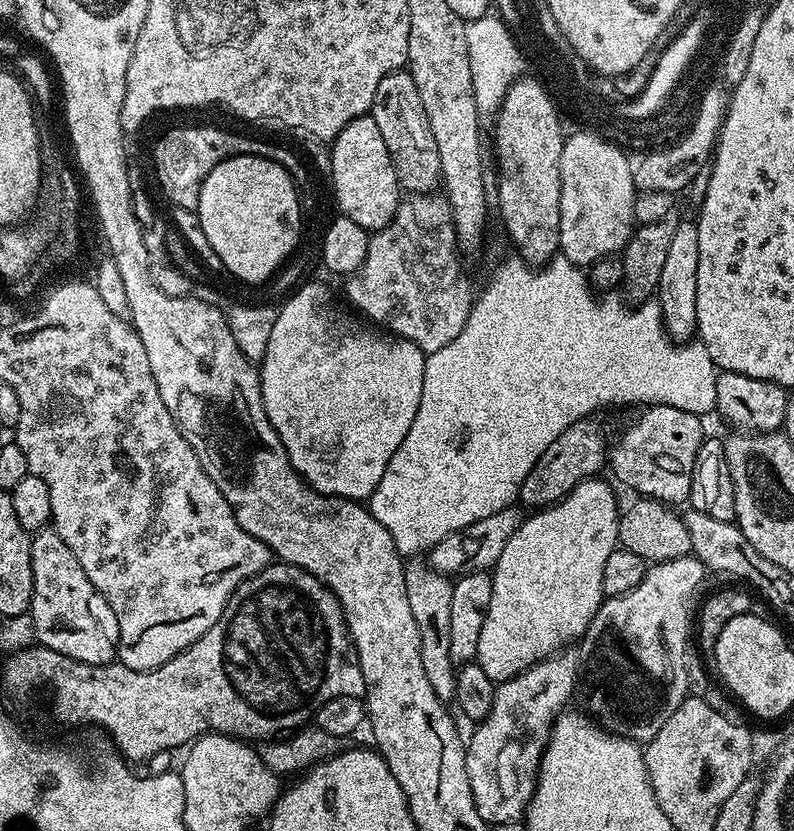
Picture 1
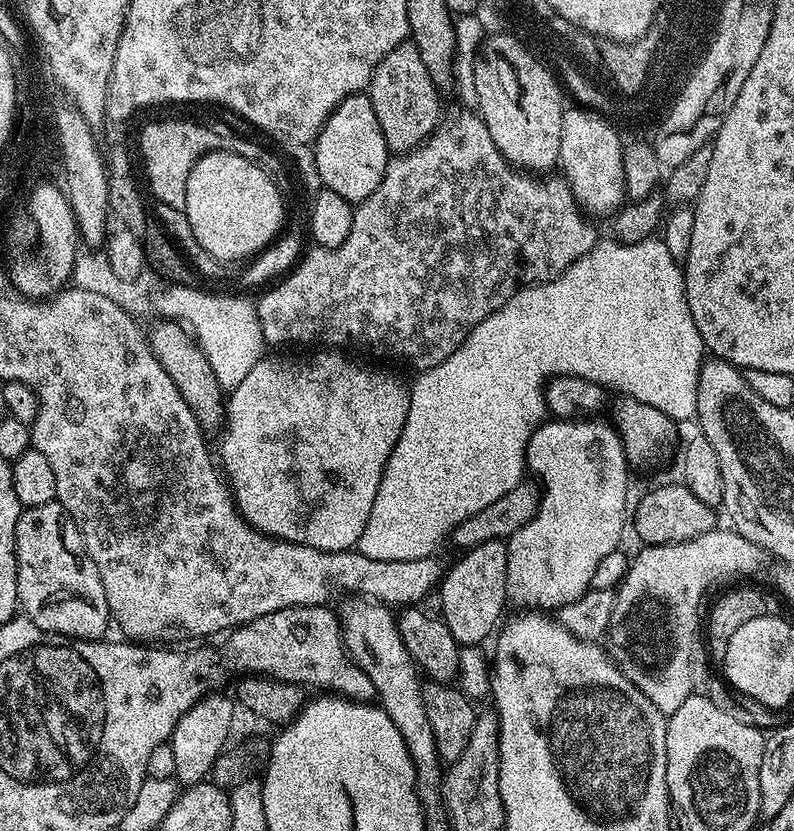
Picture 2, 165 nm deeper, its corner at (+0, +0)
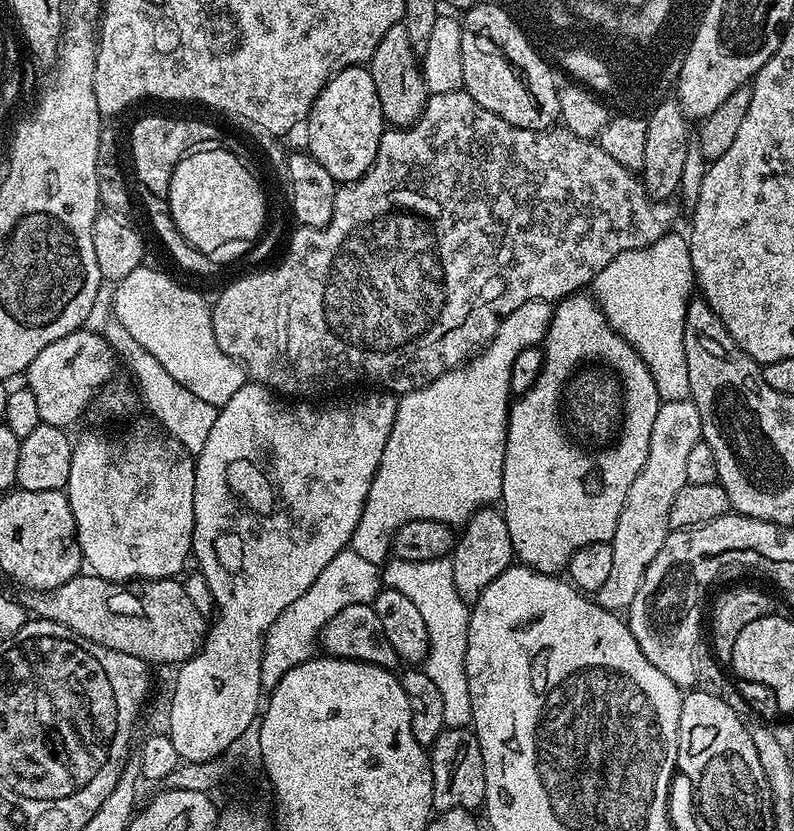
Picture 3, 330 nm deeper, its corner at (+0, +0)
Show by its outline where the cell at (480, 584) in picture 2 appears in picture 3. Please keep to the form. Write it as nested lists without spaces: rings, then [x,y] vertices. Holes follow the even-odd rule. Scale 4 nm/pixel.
[[[499,507],[480,508],[468,517],[459,533],[456,547],[450,553],[454,570],[454,586],[458,586],[458,594],[465,602],[474,602],[507,568],[513,567],[514,553],[510,542],[510,530],[506,526],[506,518]]]

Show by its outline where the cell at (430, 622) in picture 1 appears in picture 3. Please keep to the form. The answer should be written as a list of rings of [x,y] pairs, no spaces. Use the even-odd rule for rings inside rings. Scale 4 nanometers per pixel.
[[[445,727],[430,744],[432,765],[432,806],[437,813],[464,808],[476,810],[483,805],[486,794],[486,770],[482,762],[482,746],[471,727]]]

